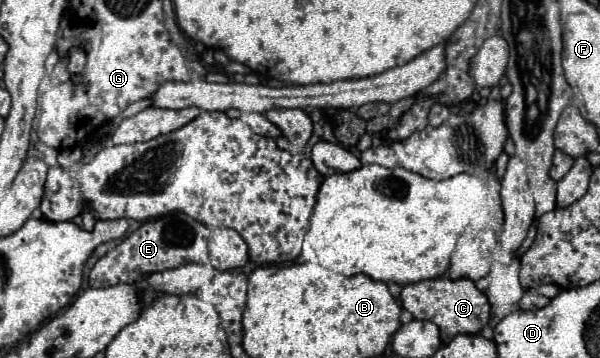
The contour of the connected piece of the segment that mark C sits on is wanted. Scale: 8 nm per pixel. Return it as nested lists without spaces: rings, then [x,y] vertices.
[[[433,278],[423,280],[417,284],[407,284],[401,290],[401,304],[405,310],[413,314],[417,320],[431,320],[439,326],[443,342],[449,342],[457,334],[477,334],[481,332],[489,322],[491,308],[487,302],[487,296],[475,288],[475,282],[471,278]]]

